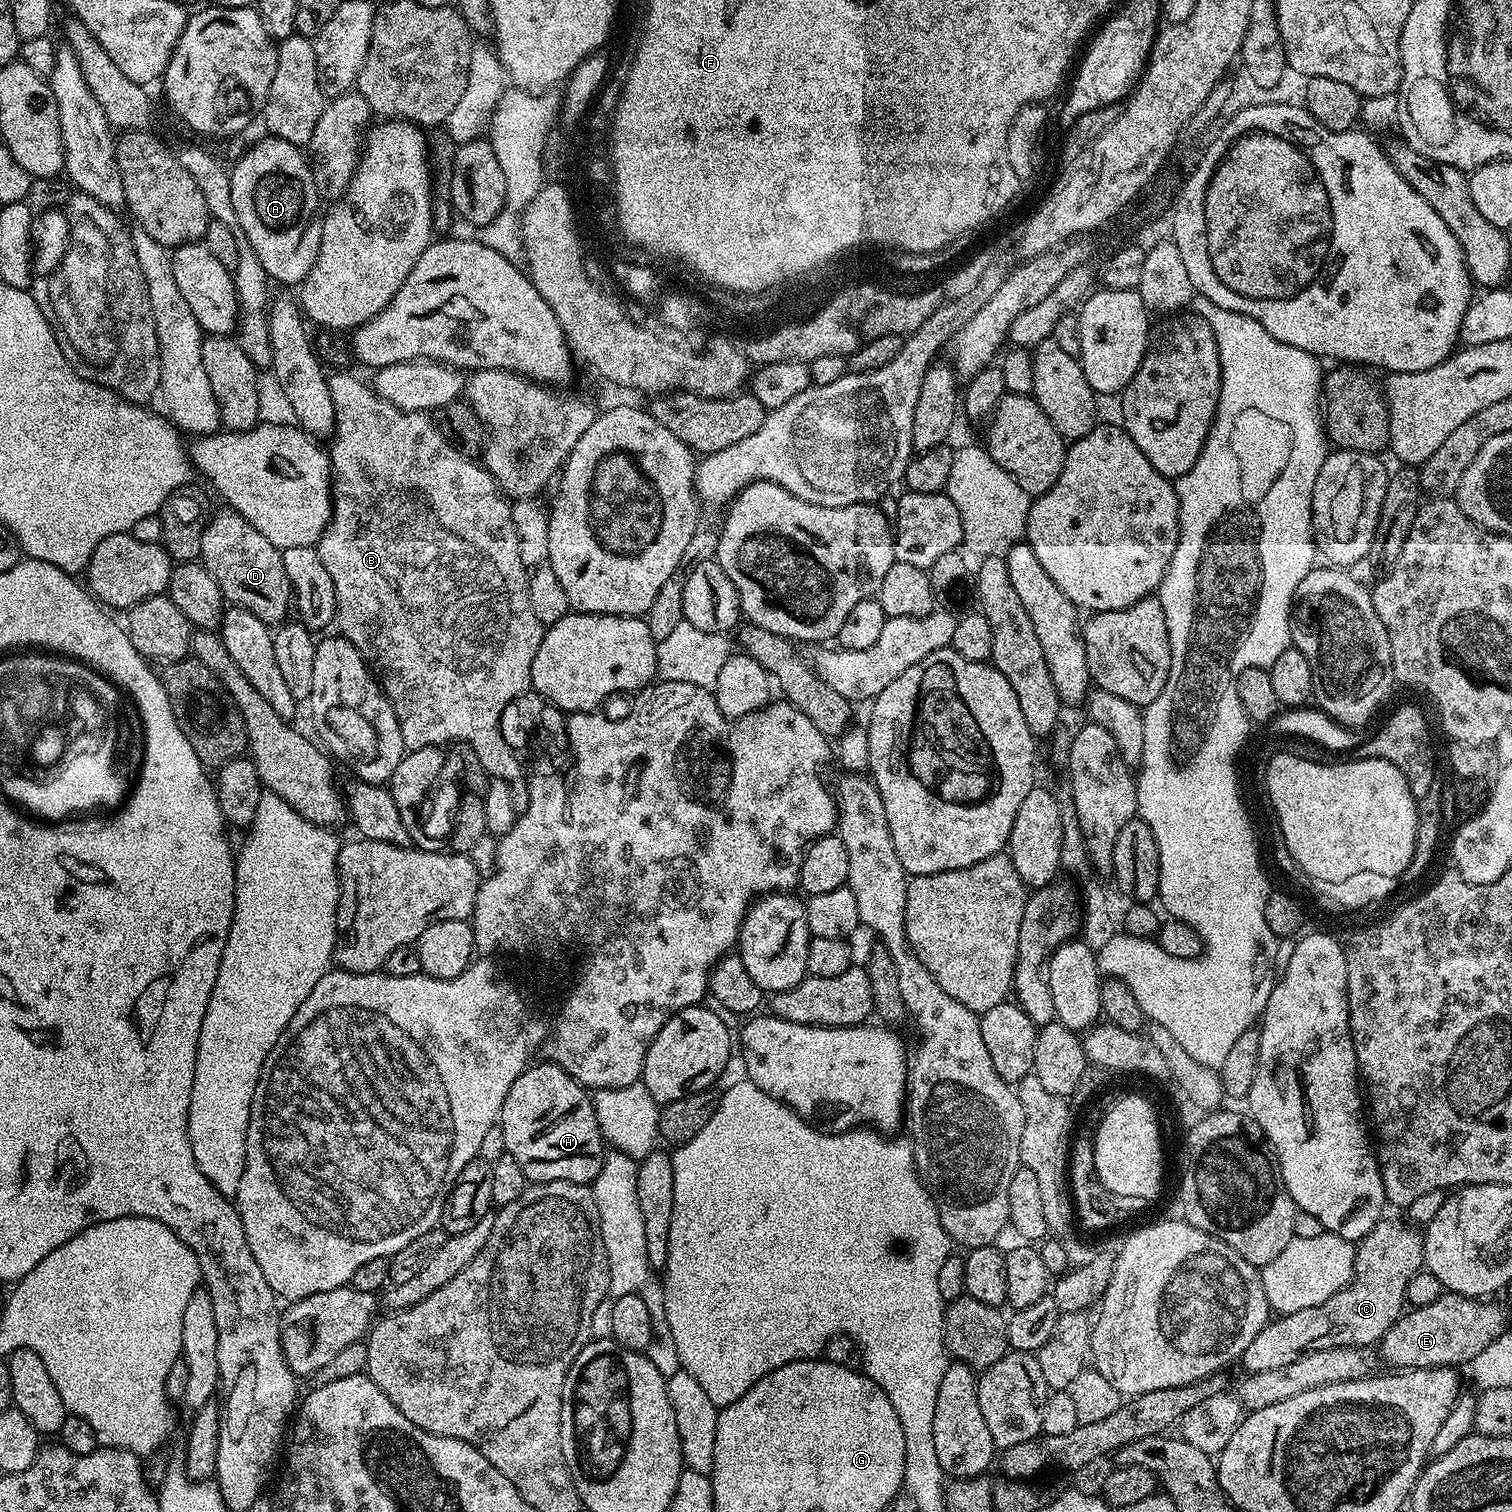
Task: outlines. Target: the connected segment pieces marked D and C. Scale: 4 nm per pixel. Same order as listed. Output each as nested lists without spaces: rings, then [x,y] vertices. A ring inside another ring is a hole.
[[[227,506],[221,509],[221,512],[211,513],[209,522],[204,528],[202,550],[198,557],[199,563],[203,564],[204,568],[217,580],[224,599],[229,605],[250,610],[250,614],[254,614],[262,623],[269,626],[279,626],[285,623],[289,619],[288,608],[290,612],[294,597],[290,578],[286,578],[281,549],[266,542],[266,538],[262,538],[258,530],[254,530],[254,526],[245,516]]]
[[[1381,1218],[1355,1245],[1356,1257],[1351,1283],[1321,1305],[1298,1310],[1297,1313],[1277,1315],[1246,1346],[1242,1357],[1244,1372],[1278,1370],[1289,1362],[1298,1362],[1314,1350],[1331,1348],[1368,1348],[1375,1345],[1394,1326],[1406,1308],[1406,1286],[1410,1278],[1425,1267],[1424,1236],[1411,1223]]]

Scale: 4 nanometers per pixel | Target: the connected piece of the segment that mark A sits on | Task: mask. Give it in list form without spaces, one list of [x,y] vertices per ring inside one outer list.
[[[277,136],[263,139],[246,149],[244,157],[230,168],[236,224],[258,254],[269,281],[299,286],[318,258],[321,221],[316,207],[322,204],[322,197],[314,186],[311,163],[297,145]]]

